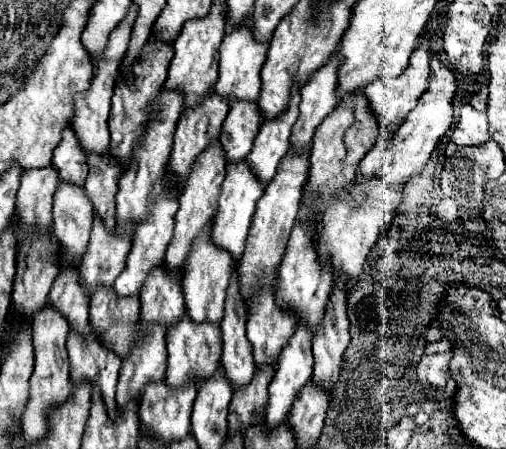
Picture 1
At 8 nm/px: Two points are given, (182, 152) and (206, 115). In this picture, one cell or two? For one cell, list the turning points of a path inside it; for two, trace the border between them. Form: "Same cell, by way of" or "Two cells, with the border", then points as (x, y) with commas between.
Same cell, by way of (185, 154), (192, 120)

